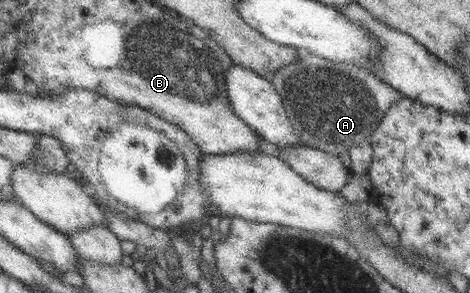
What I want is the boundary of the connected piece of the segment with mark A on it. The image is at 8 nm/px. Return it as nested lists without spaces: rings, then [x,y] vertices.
[[[305,53],[303,59],[285,65],[279,71],[267,74],[266,78],[283,98],[286,118],[289,119],[290,125],[293,126],[294,131],[299,136],[300,145],[321,149],[325,153],[335,156],[347,153],[351,147],[355,147],[359,143],[370,141],[371,134],[385,117],[390,105],[393,105],[394,101],[401,101],[404,98],[400,91],[383,83],[367,68],[361,69],[361,67],[352,67],[347,63],[331,62],[309,53]]]

